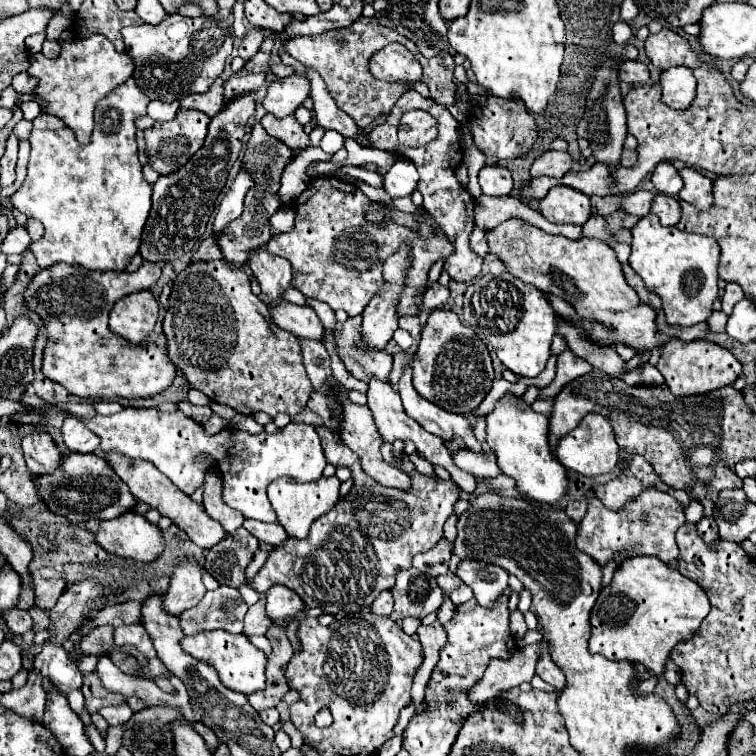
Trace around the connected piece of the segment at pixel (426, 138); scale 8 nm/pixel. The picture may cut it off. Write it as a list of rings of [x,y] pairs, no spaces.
[[[424,110],[406,112],[400,120],[400,144],[402,146],[424,146],[438,134],[436,120]]]

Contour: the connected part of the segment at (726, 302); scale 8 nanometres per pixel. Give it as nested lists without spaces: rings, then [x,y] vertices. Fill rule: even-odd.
[[[726,284],[726,290],[724,290],[724,296],[722,296],[722,310],[730,316],[732,314],[732,308],[736,302],[740,302],[744,298],[744,292],[738,284]]]

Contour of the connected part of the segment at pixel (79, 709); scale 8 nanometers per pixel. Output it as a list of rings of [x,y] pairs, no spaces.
[[[76,690],[76,692],[60,692],[60,694],[64,694],[64,696],[68,698],[70,708],[80,716],[84,726],[87,727],[92,724],[90,712],[84,708],[84,696],[82,696],[82,692],[80,692],[80,690]]]

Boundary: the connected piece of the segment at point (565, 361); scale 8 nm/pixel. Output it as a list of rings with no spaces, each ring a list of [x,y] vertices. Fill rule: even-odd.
[[[568,348],[558,356],[558,362],[556,362],[556,376],[554,380],[546,386],[546,388],[540,388],[538,390],[538,398],[546,400],[548,396],[556,396],[556,392],[562,390],[564,384],[572,382],[574,378],[582,376],[582,374],[588,374],[592,372],[594,366],[588,364],[586,360],[580,360],[578,356],[574,356]]]

